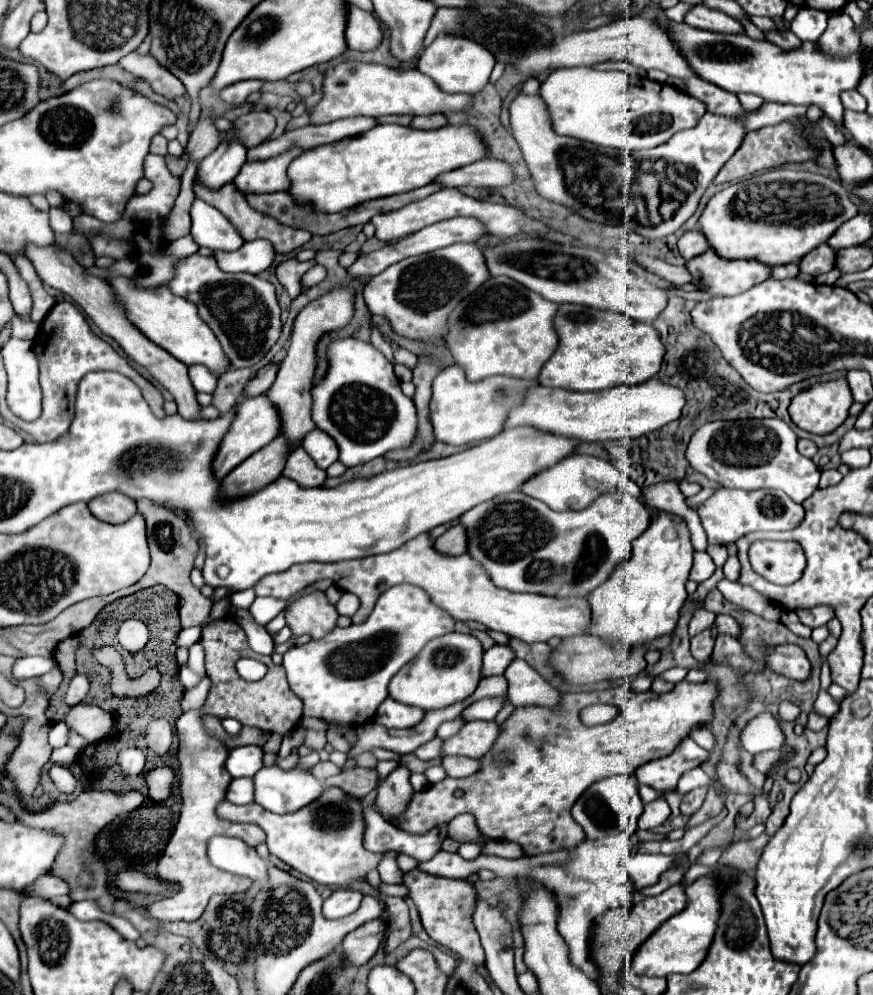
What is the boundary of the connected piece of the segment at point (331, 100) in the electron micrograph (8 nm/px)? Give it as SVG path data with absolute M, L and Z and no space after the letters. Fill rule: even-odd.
M344 62L326 72L324 96L310 112L312 124L328 124L332 120L350 116L384 116L384 114L408 114L430 116L444 112L468 112L472 108L472 96L444 94L432 78L420 74L416 68L398 72L380 64Z

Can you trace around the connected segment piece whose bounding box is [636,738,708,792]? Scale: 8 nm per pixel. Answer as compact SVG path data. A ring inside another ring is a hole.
M684 738L672 754L666 758L650 760L636 768L636 780L638 784L648 784L654 790L674 790L678 784L678 778L690 770L700 766L708 758L708 752L700 748L692 738Z

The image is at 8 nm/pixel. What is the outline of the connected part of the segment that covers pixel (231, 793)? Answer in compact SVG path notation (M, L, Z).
M234 778L228 786L226 798L236 804L248 804L254 802L254 790L252 790L252 778Z

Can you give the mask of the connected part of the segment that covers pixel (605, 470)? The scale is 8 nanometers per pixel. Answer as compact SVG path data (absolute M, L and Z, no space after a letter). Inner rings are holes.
M570 454L568 458L562 458L554 466L528 478L520 486L520 490L548 504L552 510L582 510L584 506L592 504L596 496L612 490L616 486L616 480L618 480L618 470L608 460L602 460L590 454Z

